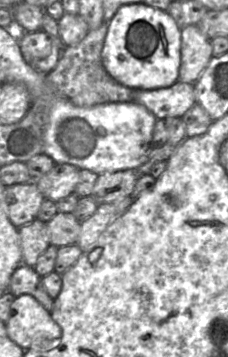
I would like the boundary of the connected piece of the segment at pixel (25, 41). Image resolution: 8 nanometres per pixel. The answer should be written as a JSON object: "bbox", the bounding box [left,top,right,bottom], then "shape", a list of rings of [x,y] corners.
{"bbox":[16,30,62,74],"shape":[[[17,30],[16,36],[20,35],[20,50],[25,62],[43,74],[50,73],[62,56],[58,40],[50,37],[43,30],[36,32]]]}

